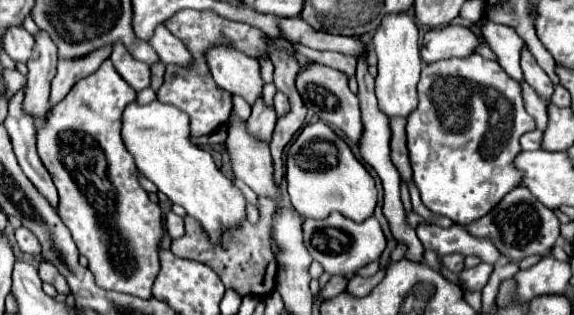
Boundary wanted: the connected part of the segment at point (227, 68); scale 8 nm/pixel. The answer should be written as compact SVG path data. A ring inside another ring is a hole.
M214 45L206 51L206 63L218 87L232 95L242 95L250 105L262 95L262 77L258 61L232 49L230 45Z

